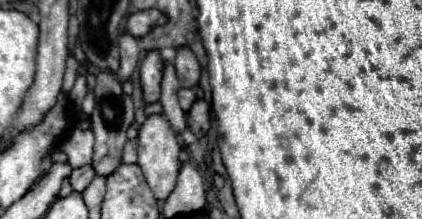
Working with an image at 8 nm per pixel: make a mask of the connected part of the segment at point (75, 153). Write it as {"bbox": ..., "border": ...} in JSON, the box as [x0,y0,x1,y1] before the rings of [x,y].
{"bbox":[62,128,94,168],"border":[[[88,128],[88,130],[72,130],[62,148],[68,154],[70,166],[80,168],[92,162],[92,146],[94,146],[94,134]]]}

